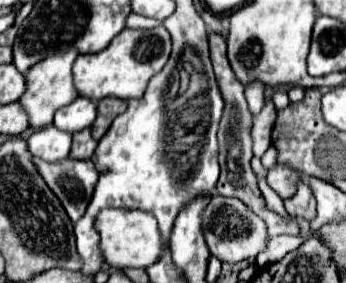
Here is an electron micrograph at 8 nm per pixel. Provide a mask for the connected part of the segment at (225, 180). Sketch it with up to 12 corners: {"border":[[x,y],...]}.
{"border":[[225,39],[209,51],[225,113],[217,193],[247,203],[269,235],[299,235],[293,215],[265,203],[251,169],[251,113],[227,61]]}

